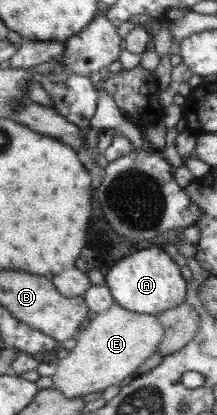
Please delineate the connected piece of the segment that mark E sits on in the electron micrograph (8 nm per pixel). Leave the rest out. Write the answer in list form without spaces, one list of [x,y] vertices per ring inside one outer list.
[[[115,303],[78,332],[76,346],[58,361],[56,372],[52,375],[52,387],[62,392],[64,397],[76,399],[88,393],[104,391],[110,385],[119,385],[156,352],[162,338],[164,329],[156,316],[132,313]]]

